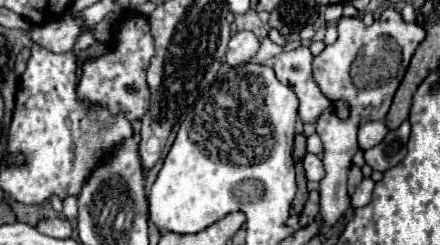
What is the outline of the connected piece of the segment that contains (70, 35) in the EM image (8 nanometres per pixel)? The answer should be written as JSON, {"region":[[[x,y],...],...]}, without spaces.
{"region":[[[62,16],[50,24],[44,24],[44,26],[34,26],[32,30],[32,42],[50,50],[50,52],[56,52],[56,54],[64,54],[64,52],[70,52],[78,34],[80,34],[80,20],[72,18],[72,16]]]}

